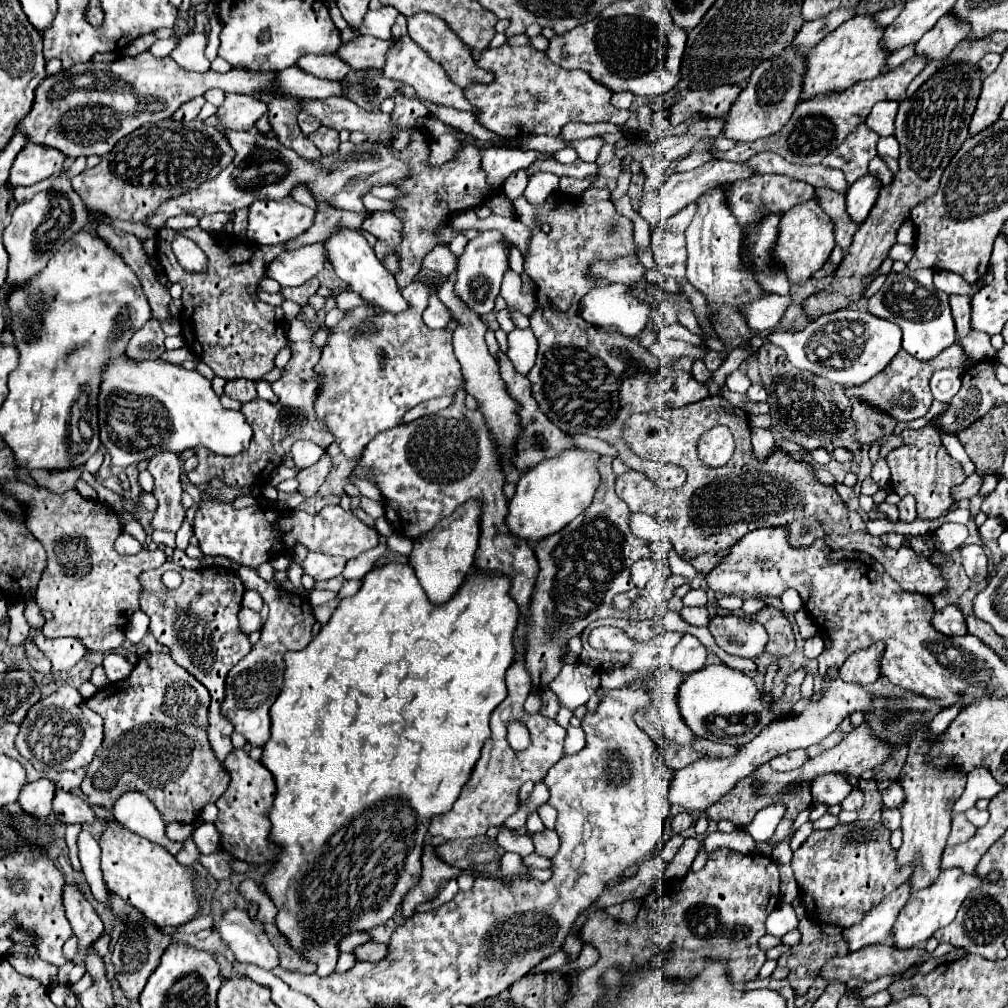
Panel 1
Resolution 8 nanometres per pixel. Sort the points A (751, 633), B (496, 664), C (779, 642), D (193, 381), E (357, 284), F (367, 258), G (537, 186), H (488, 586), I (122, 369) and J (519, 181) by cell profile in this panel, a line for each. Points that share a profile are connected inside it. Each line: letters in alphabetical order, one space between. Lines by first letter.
A
B H
C
D I
E F
G
J

